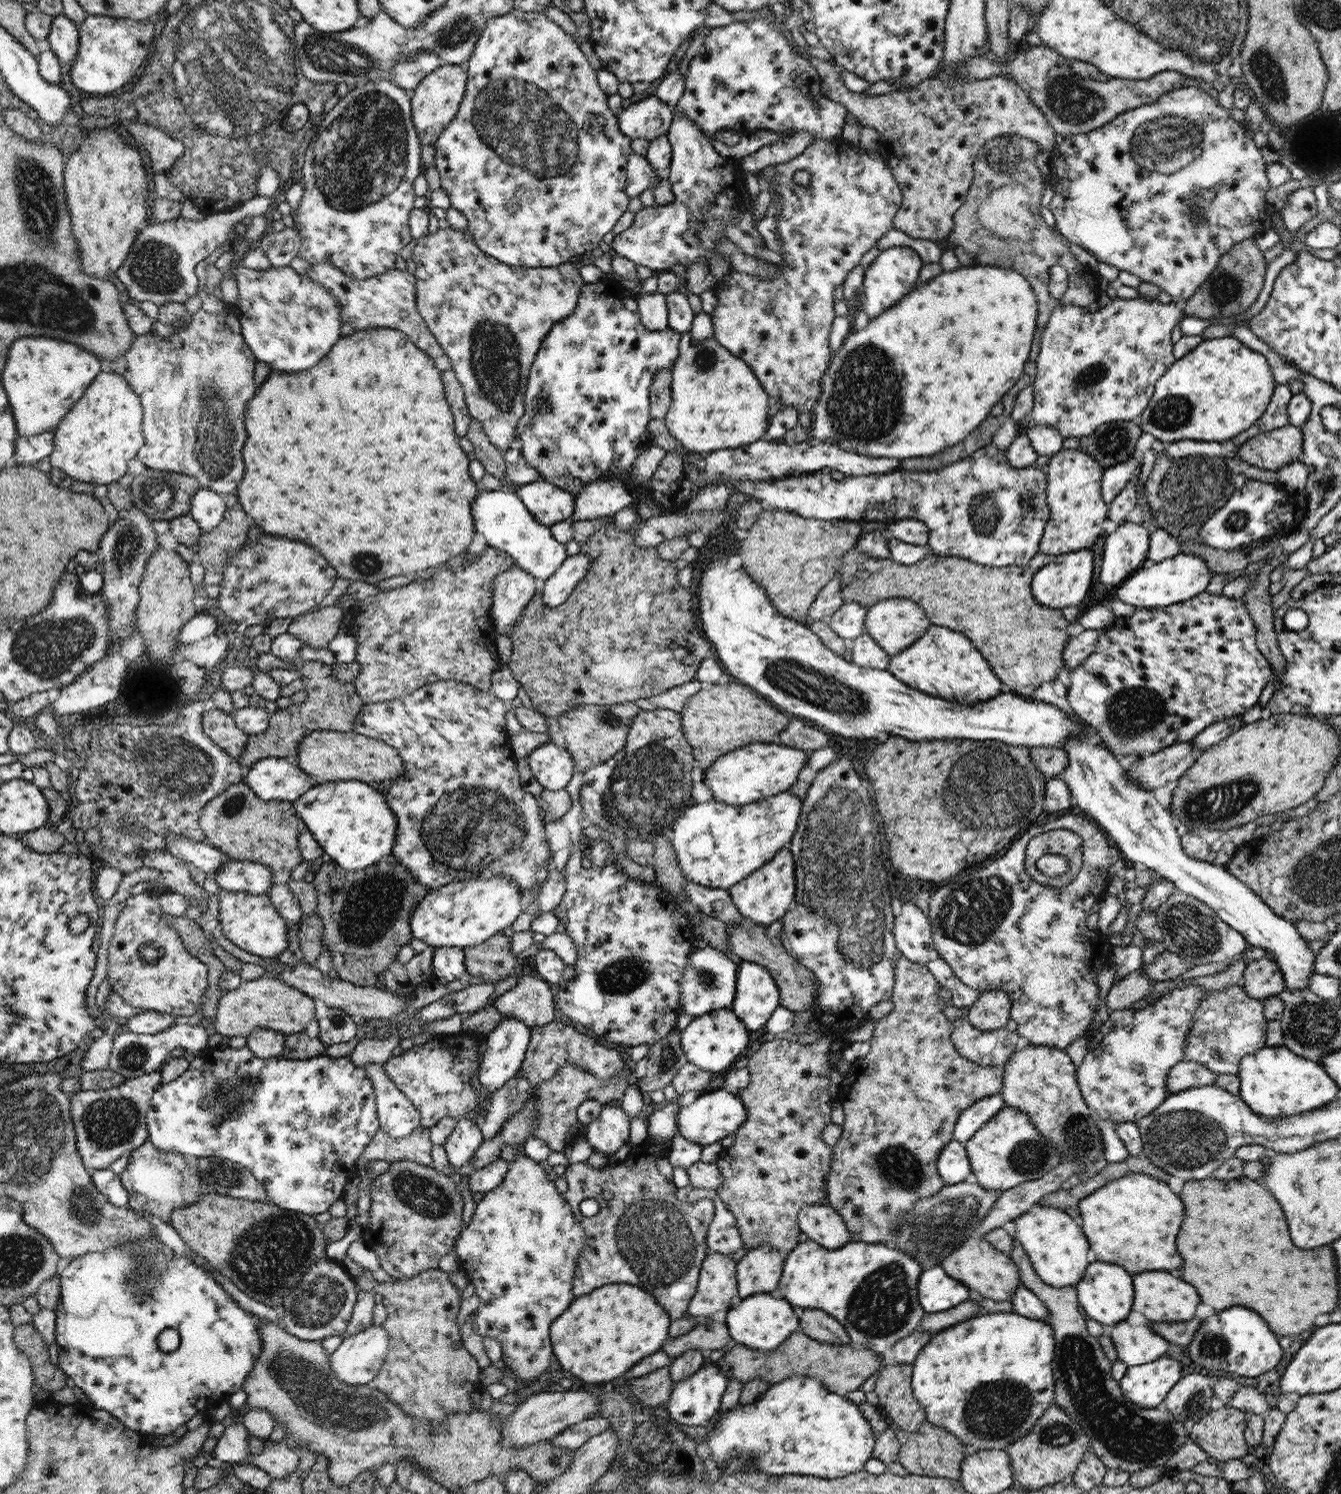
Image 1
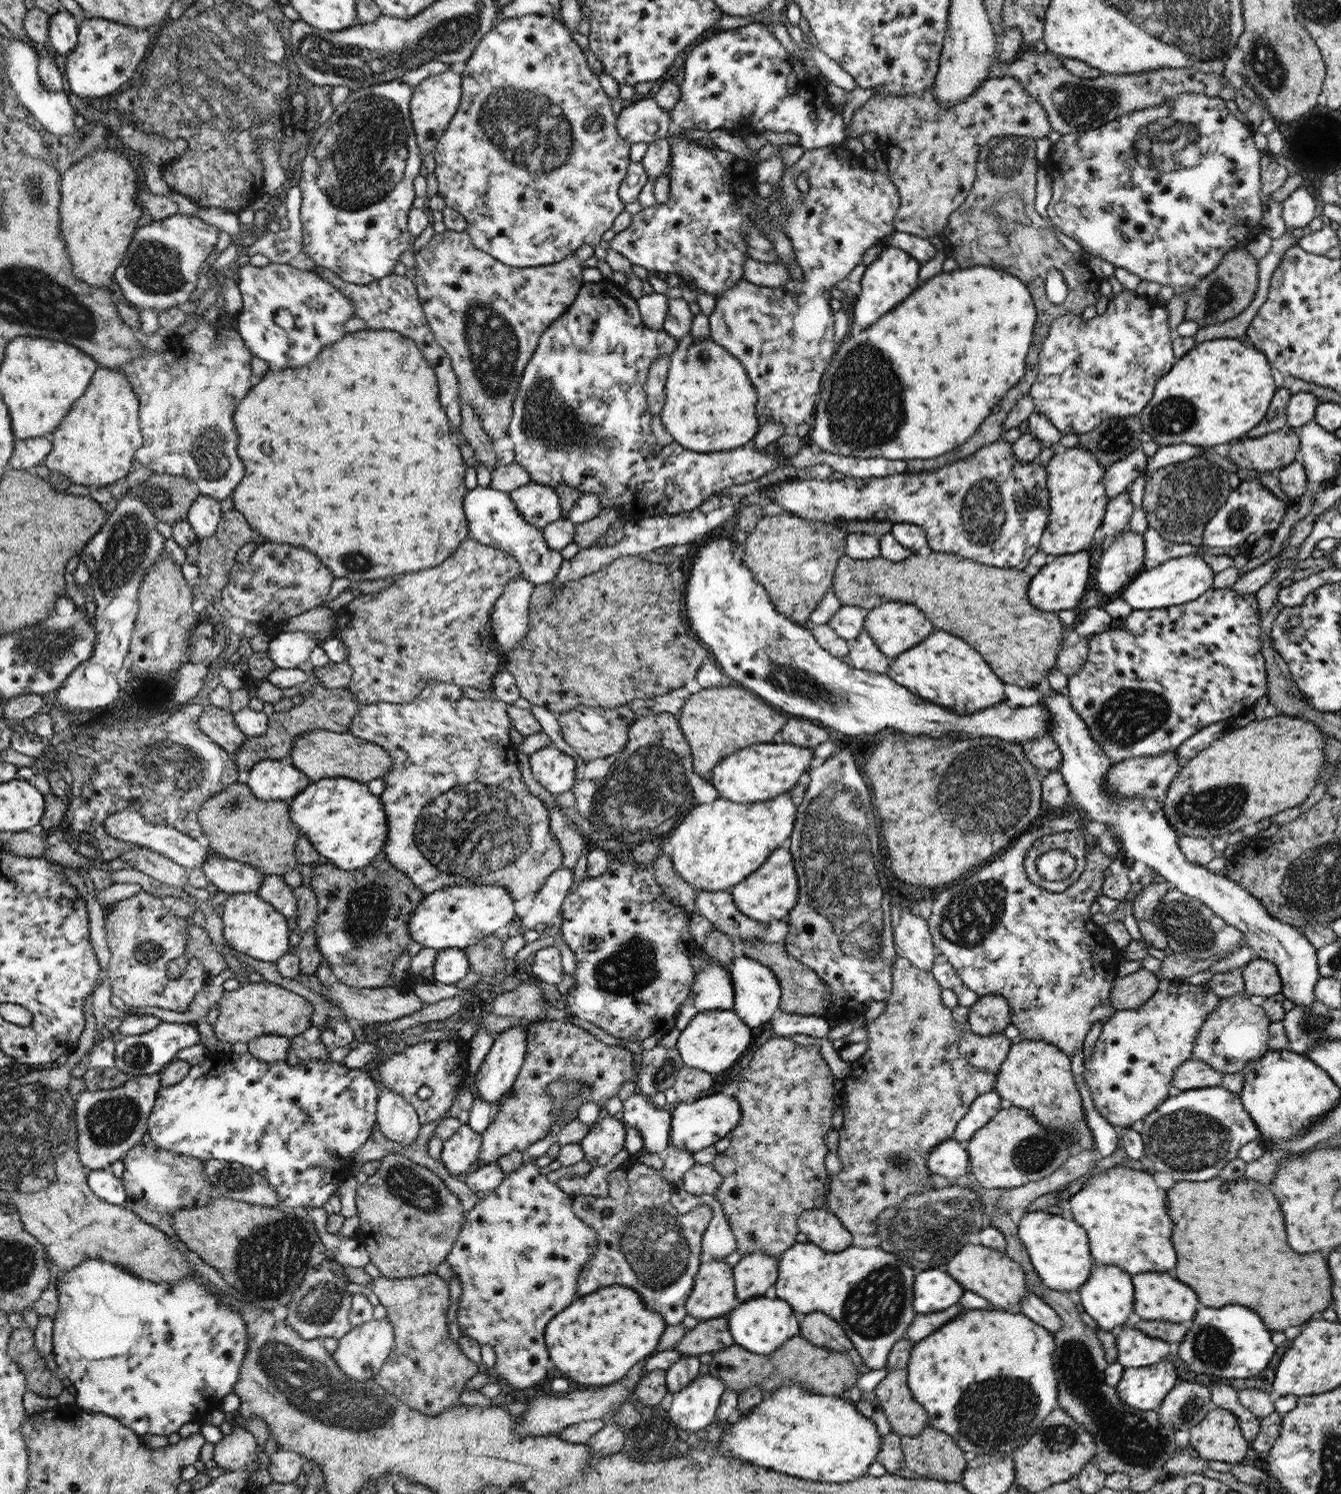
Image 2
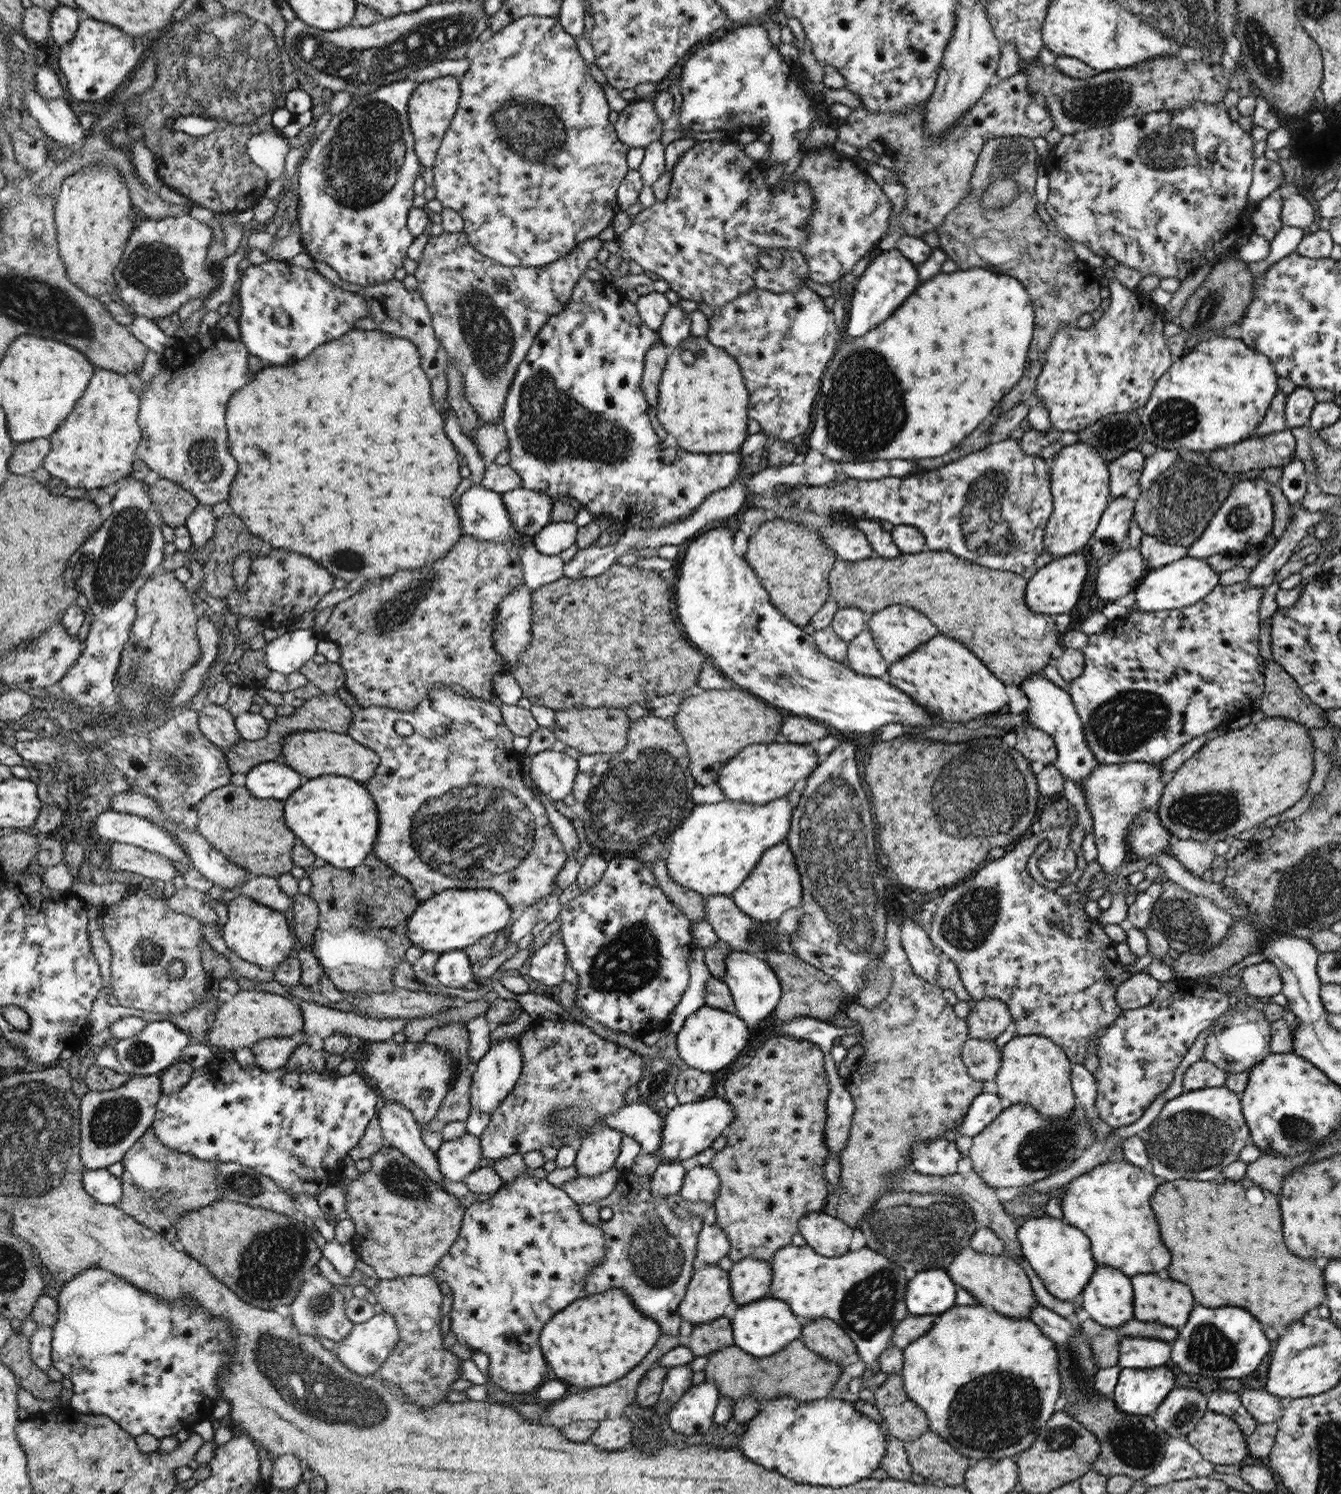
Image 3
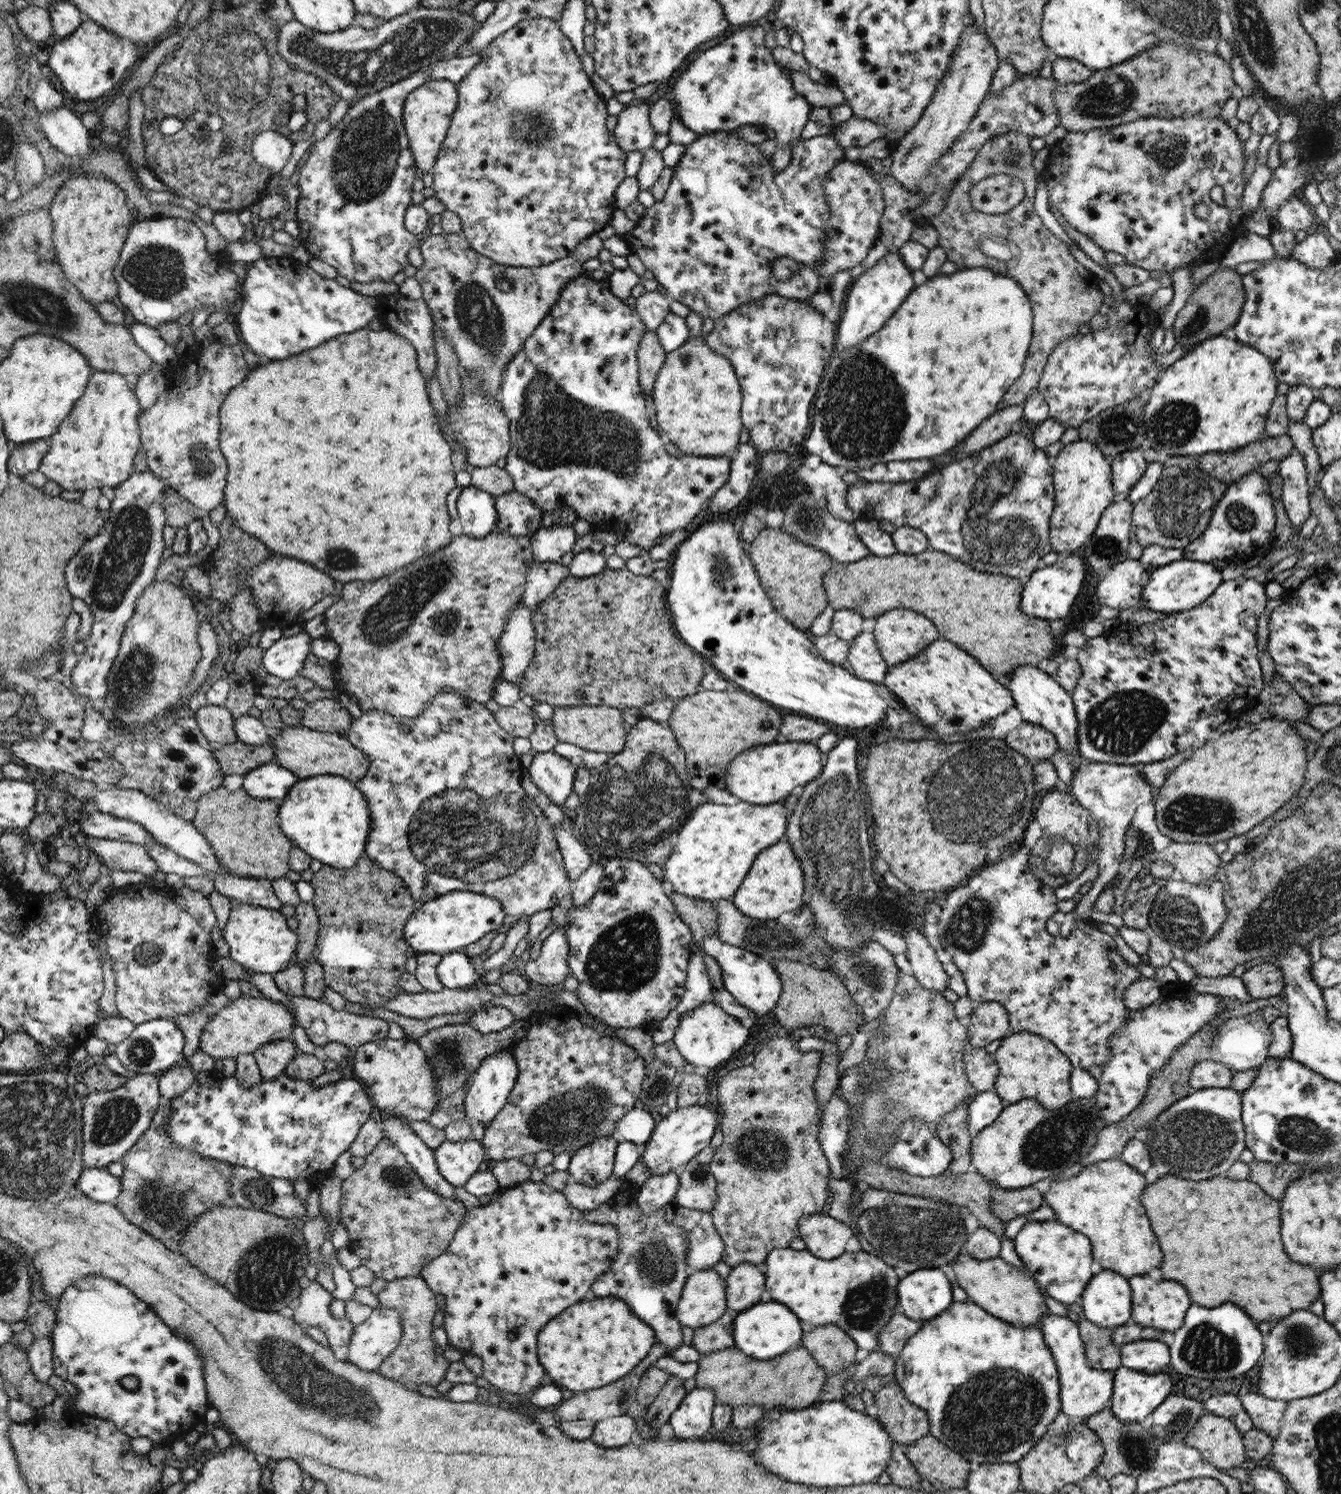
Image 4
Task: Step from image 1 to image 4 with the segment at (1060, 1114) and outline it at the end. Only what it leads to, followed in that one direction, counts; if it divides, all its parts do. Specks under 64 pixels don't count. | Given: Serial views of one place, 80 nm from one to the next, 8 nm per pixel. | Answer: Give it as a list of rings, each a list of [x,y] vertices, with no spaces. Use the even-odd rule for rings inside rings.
[[[1022,1031],[1006,1036],[993,1054],[999,1068],[996,1077],[996,1094],[1007,1104],[1022,1099],[1036,1099],[1047,1109],[1059,1109],[1068,1105],[1071,1095],[1071,1072],[1074,1067],[1059,1048],[1042,1036]]]

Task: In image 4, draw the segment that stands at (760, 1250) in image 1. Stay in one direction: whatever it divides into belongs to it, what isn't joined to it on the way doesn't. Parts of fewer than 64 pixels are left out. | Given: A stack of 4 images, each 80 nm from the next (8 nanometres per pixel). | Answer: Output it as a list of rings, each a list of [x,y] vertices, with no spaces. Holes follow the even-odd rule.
[[[741,1263],[732,1267],[728,1281],[728,1305],[730,1311],[738,1314],[761,1302],[761,1296],[766,1290],[767,1274],[762,1266]]]

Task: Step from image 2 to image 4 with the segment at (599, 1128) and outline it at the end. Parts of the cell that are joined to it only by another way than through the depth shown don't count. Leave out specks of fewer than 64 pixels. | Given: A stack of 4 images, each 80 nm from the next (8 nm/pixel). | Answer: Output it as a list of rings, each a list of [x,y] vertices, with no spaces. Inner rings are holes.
[[[603,1136],[582,1148],[575,1151],[568,1165],[569,1178],[571,1182],[581,1182],[586,1186],[598,1186],[607,1178],[614,1175],[615,1156],[617,1152],[618,1140],[615,1137]]]

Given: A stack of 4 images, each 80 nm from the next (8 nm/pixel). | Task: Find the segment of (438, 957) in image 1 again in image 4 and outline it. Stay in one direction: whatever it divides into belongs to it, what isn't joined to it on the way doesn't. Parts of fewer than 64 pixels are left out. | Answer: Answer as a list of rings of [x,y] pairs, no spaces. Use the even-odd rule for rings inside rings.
[[[464,951],[444,954],[436,967],[439,981],[449,989],[471,988],[481,984],[482,977],[476,973]]]

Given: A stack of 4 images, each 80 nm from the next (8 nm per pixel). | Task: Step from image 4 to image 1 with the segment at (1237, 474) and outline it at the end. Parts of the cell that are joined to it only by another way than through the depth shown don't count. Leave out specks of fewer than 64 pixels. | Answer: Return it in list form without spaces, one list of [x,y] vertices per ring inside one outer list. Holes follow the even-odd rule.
[[[1286,425],[1247,440],[1237,448],[1236,453],[1241,462],[1248,462],[1264,470],[1277,471],[1299,460],[1302,449],[1301,427]]]

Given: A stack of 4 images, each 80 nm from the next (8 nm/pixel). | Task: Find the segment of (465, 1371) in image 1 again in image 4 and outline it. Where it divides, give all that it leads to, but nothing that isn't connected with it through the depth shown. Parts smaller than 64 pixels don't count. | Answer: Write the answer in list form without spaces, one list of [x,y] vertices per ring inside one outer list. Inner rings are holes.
[[[405,1277],[388,1281],[385,1289],[376,1295],[384,1308],[395,1309],[403,1319],[403,1338],[393,1353],[384,1359],[378,1373],[402,1384],[408,1390],[419,1392],[418,1387],[438,1386],[445,1380],[449,1364],[443,1356],[434,1354],[434,1342],[430,1340],[432,1320],[436,1316],[436,1296],[434,1290],[420,1277]]]

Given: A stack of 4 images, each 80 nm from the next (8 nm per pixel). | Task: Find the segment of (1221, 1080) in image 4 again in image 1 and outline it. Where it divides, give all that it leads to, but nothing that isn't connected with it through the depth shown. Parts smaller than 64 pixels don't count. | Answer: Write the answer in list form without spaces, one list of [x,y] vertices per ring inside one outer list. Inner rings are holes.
[[[1182,1060],[1169,1070],[1167,1089],[1171,1094],[1198,1086],[1214,1085],[1217,1075],[1200,1063]]]

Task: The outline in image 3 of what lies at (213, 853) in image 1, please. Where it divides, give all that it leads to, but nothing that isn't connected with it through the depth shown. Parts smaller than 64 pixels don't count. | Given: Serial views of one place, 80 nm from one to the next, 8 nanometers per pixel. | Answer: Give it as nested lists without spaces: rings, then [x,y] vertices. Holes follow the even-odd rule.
[[[115,810],[103,812],[94,824],[94,831],[100,839],[133,844],[172,861],[190,864],[187,854],[181,844],[172,837],[172,833],[134,814]]]

